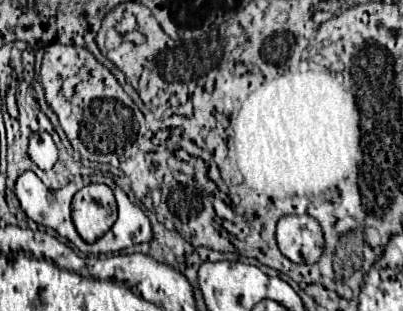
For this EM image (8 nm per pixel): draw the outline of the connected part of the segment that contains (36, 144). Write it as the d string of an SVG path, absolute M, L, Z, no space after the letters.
M37 130L29 136L29 146L27 146L27 154L31 158L31 162L41 168L41 170L51 170L55 166L55 162L59 160L59 150L57 144L53 142L51 134L45 130Z

